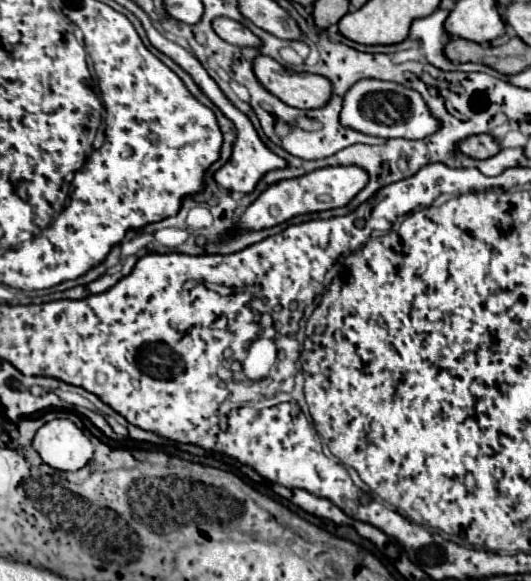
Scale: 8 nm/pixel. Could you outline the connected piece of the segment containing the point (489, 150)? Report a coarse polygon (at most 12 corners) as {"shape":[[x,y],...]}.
{"shape":[[489,134],[469,136],[459,152],[471,158],[491,158],[501,144]]}

